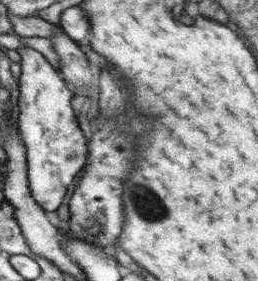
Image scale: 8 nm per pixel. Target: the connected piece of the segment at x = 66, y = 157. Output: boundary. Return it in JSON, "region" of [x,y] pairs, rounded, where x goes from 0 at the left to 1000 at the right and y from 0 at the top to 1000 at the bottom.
{"region":[[[105,160],[74,164],[62,181],[81,199],[85,260],[70,281],[66,448],[101,530],[112,673],[140,719],[182,758],[209,765],[244,722],[260,665],[329,591],[341,523],[275,377],[287,327],[233,249],[205,242],[167,192]]]}

